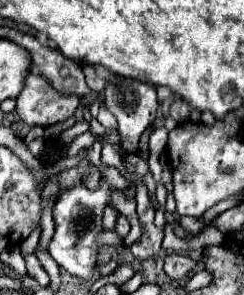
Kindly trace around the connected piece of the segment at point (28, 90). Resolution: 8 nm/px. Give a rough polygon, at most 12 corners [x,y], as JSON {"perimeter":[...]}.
{"perimeter":[[30,72],[16,112],[30,126],[50,126],[76,112],[78,98],[52,90]]}

